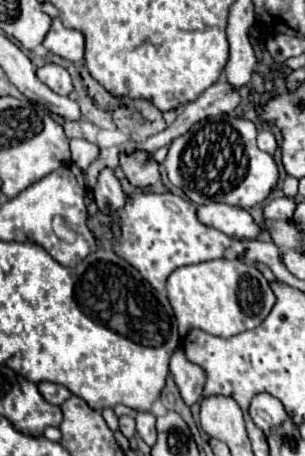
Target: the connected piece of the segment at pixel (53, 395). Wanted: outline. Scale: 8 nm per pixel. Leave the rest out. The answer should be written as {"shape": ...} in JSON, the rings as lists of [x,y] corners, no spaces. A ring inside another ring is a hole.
{"shape":[[[40,383],[38,385],[38,391],[42,393],[42,397],[48,401],[48,403],[52,403],[52,405],[62,405],[72,393],[64,387],[64,385],[56,385],[56,383]]]}

